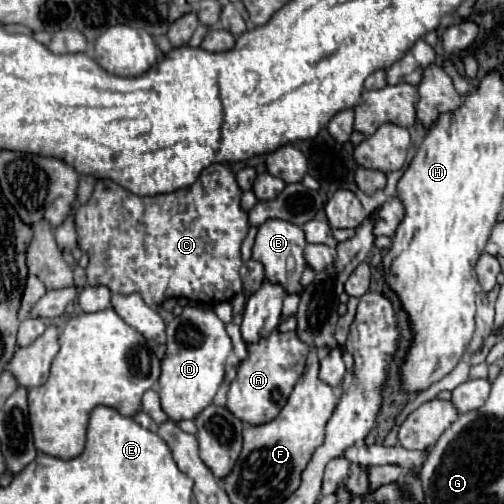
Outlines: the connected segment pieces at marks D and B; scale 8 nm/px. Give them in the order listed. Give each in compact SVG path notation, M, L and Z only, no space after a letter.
M186 305L182 315L168 323L166 335L168 349L162 359L162 375L158 381L162 409L168 417L176 417L176 421L194 419L214 401L214 395L224 379L232 341L226 333L226 325L216 317L214 309L204 305Z
M268 219L264 221L264 225L258 227L258 235L252 247L252 259L260 261L264 265L266 271L266 279L282 283L286 287L288 293L300 293L302 285L300 285L300 275L306 267L302 249L306 245L304 239L304 231L302 227L290 223L290 221L280 221L280 219Z

